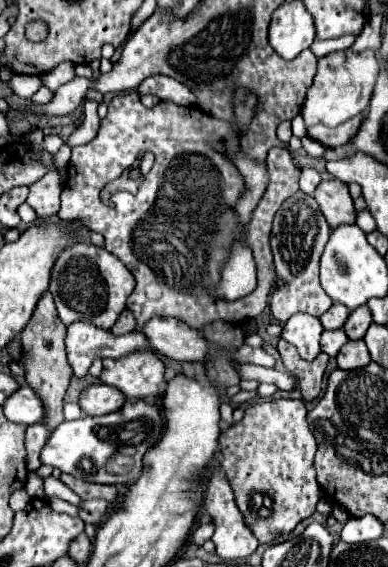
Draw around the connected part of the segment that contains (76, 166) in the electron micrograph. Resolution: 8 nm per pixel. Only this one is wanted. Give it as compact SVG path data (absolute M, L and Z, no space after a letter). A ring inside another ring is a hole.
M131 91L125 95L113 97L109 103L109 113L101 121L99 133L93 141L87 145L73 147L73 155L67 167L69 179L65 183L65 189L61 193L61 209L57 217L61 221L81 221L83 227L97 231L105 237L105 249L113 255L117 255L127 269L133 273L137 285L131 297L127 299L127 309L135 315L137 319L137 329L145 325L151 317L177 317L191 325L193 329L201 329L213 321L229 321L229 323L241 323L243 319L255 319L263 313L267 307L267 299L271 291L277 285L283 285L273 269L273 255L269 249L269 233L271 233L271 223L285 199L289 199L293 193L299 191L299 177L301 169L295 165L293 155L285 147L273 147L267 155L267 173L269 173L269 183L267 189L257 203L253 211L253 219L245 225L241 225L239 215L235 211L235 203L239 197L245 193L245 179L239 175L239 169L233 165L233 161L225 155L235 155L237 153L237 135L235 129L229 121L221 121L195 105L183 107L173 101L159 101L155 107L147 109L139 101L139 93ZM225 139L223 141L223 151L217 151L211 147L211 141ZM147 151L155 155L155 165L141 183L139 191L133 195L129 191L115 193L109 203L101 201L101 191L107 183L117 179L127 167L131 167L137 159L141 159ZM235 239L245 241L255 257L257 263L257 287L253 293L247 297L241 297L237 301L227 301L223 297L215 295L215 289L221 281L221 271L225 263L231 257L231 247ZM149 285L161 285L159 297L151 297L147 293Z

